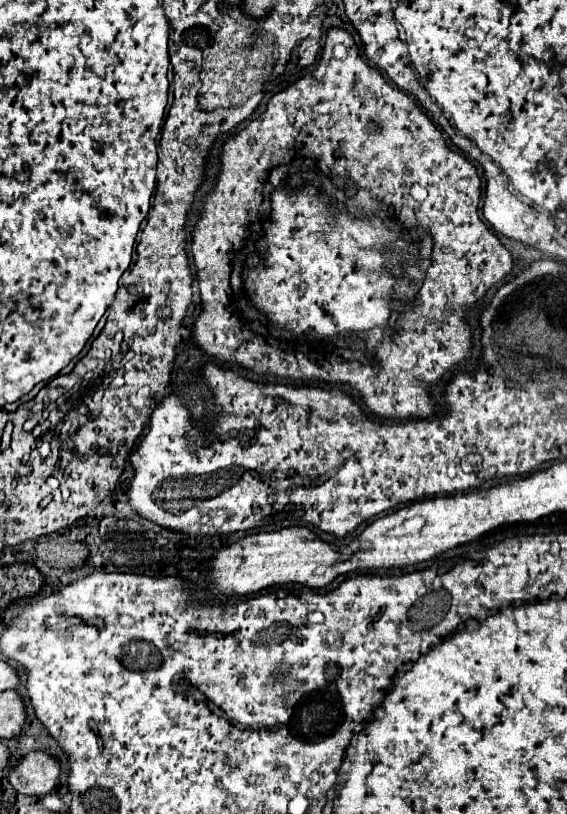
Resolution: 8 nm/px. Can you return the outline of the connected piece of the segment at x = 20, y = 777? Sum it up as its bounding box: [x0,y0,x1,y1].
[7,752,59,796]

